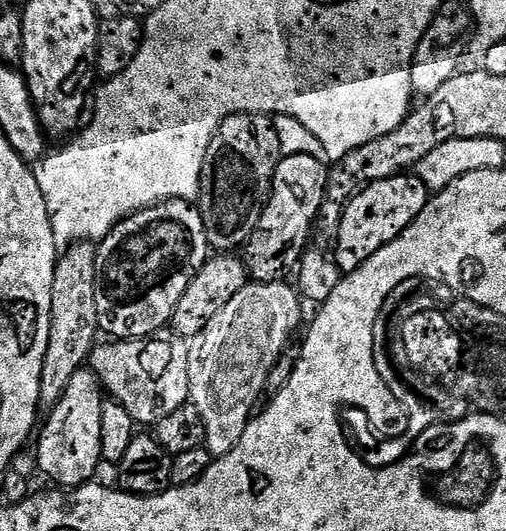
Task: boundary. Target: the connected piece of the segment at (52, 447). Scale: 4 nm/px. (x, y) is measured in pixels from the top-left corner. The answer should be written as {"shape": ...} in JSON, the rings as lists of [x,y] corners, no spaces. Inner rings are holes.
{"shape":[[[84,368],[69,380],[69,388],[65,388],[65,396],[56,404],[54,410],[50,411],[47,423],[42,423],[43,431],[39,434],[39,447],[35,450],[35,458],[39,461],[39,470],[47,478],[52,478],[59,486],[71,486],[78,488],[87,485],[96,477],[99,466],[103,462],[101,452],[101,412],[105,401],[105,391],[99,385],[99,377],[90,368]]]}

